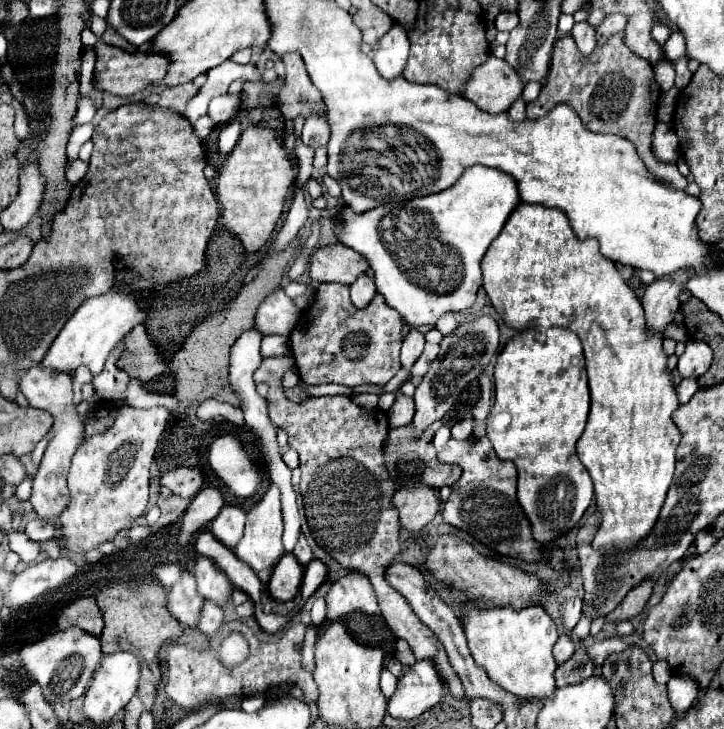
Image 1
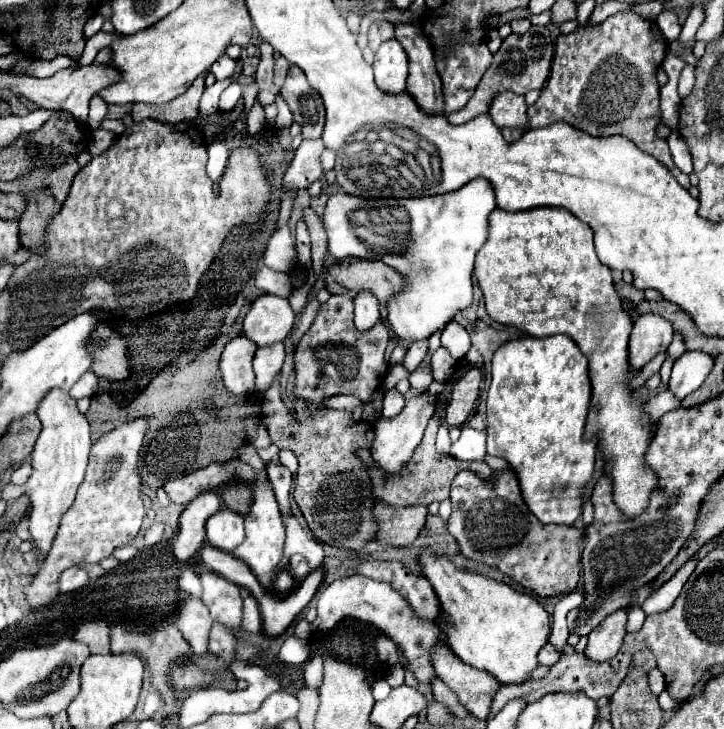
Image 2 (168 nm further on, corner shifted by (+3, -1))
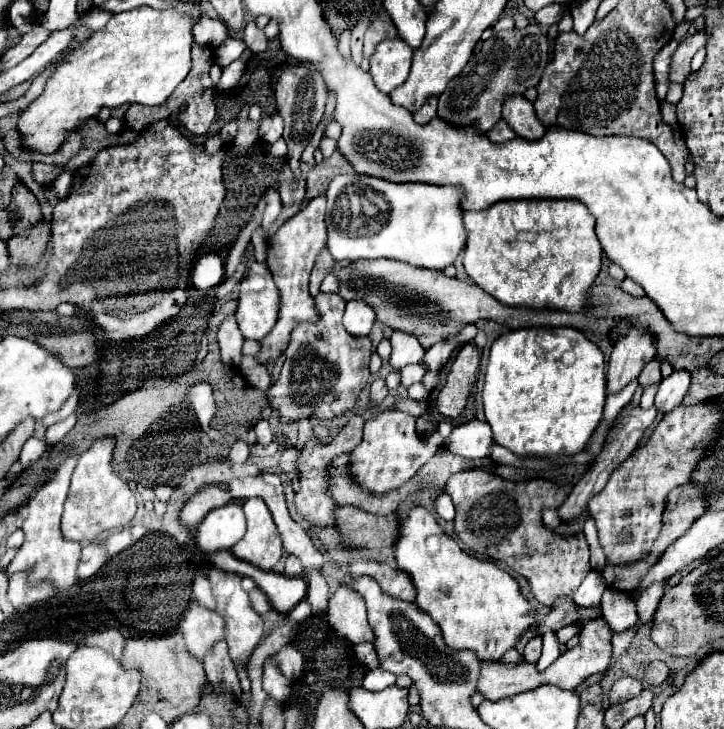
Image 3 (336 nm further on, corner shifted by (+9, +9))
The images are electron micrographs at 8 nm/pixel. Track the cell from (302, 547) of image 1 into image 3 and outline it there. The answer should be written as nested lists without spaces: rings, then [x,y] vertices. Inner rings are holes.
[[[289,554],[287,560],[285,560],[285,574],[287,574],[287,576],[301,576],[301,572],[303,572],[301,560],[299,560],[297,556]]]

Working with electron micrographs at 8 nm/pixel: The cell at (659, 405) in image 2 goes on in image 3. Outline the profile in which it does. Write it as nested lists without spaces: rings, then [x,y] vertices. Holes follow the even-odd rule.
[[[629,406],[629,408],[625,410],[625,414],[621,414],[621,416],[615,420],[615,424],[611,426],[611,430],[609,430],[609,434],[607,434],[607,438],[605,438],[605,446],[603,446],[601,454],[595,458],[593,466],[583,474],[583,478],[575,484],[575,488],[573,488],[573,492],[569,494],[569,498],[565,500],[565,504],[561,504],[561,508],[559,508],[561,520],[573,520],[573,518],[577,518],[579,514],[587,512],[587,502],[589,502],[589,498],[591,498],[593,494],[597,494],[597,492],[603,490],[605,480],[609,478],[611,470],[615,470],[617,464],[619,464],[621,460],[625,460],[625,458],[633,452],[633,448],[637,448],[637,444],[639,444],[643,432],[653,424],[655,416],[657,416],[657,408],[655,408],[655,406],[651,406],[651,408],[647,408],[647,410],[641,408],[641,406]]]

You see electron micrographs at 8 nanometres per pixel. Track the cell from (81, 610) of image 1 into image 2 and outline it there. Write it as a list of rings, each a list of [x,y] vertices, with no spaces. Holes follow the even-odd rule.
[[[91,620],[91,622],[81,624],[75,632],[75,640],[87,644],[91,654],[111,654],[109,626],[101,620]]]

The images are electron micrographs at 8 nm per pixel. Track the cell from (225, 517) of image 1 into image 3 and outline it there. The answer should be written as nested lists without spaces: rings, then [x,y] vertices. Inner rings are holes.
[[[229,502],[221,508],[213,508],[195,532],[195,542],[203,552],[231,550],[245,534],[245,514],[239,504]]]

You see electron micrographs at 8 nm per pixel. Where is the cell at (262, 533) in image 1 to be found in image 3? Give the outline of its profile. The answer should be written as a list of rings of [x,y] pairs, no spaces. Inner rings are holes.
[[[247,500],[243,510],[247,516],[247,532],[231,548],[231,552],[261,570],[271,570],[283,554],[281,538],[271,512],[263,500]]]

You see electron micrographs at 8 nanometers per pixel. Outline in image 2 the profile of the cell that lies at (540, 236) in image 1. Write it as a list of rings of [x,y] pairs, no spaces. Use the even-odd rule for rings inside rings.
[[[495,208],[489,218],[489,236],[475,258],[477,284],[483,290],[487,312],[493,320],[501,324],[515,326],[529,336],[553,336],[565,334],[577,342],[581,352],[589,358],[591,384],[593,384],[593,410],[587,420],[587,436],[597,436],[605,454],[605,464],[611,464],[609,476],[615,484],[615,504],[625,516],[641,514],[657,486],[653,470],[643,464],[643,456],[651,442],[651,426],[643,416],[643,400],[633,398],[633,388],[629,382],[635,378],[629,372],[627,344],[633,324],[623,310],[623,304],[613,288],[611,270],[603,266],[595,254],[593,230],[583,224],[577,216],[561,208],[533,208],[521,212],[503,212]]]

